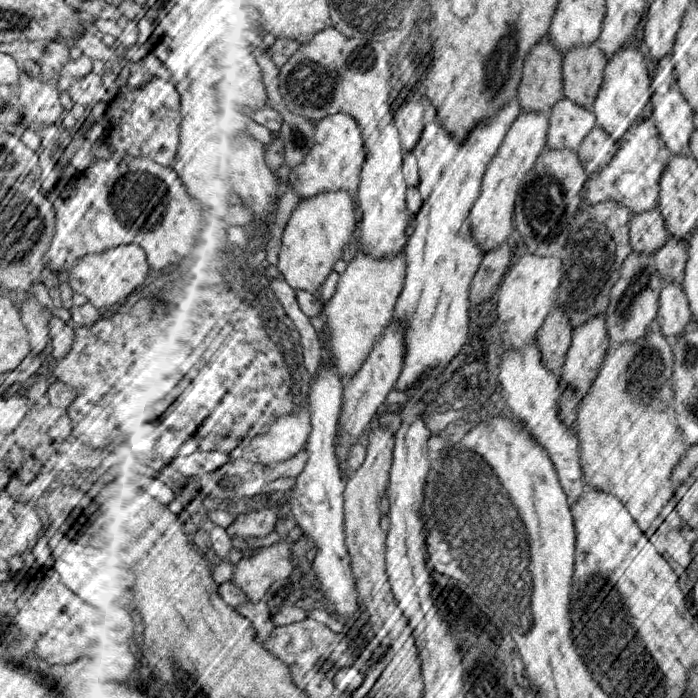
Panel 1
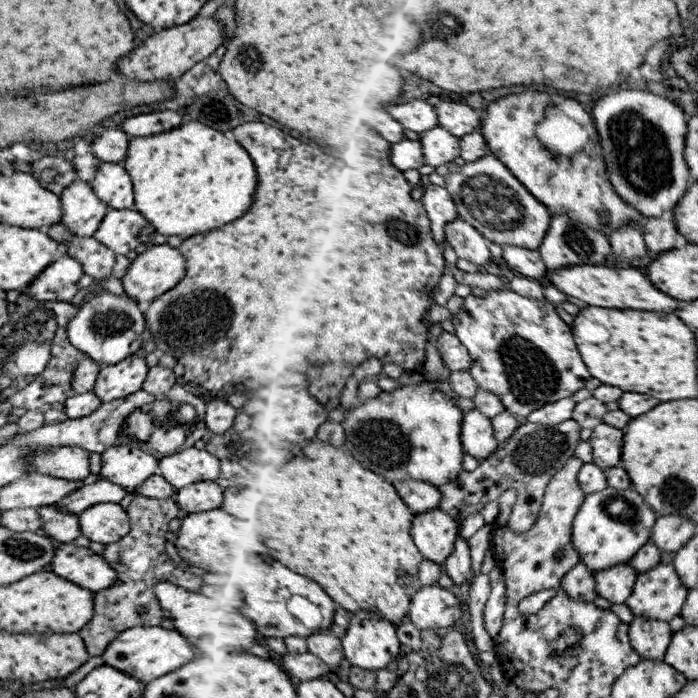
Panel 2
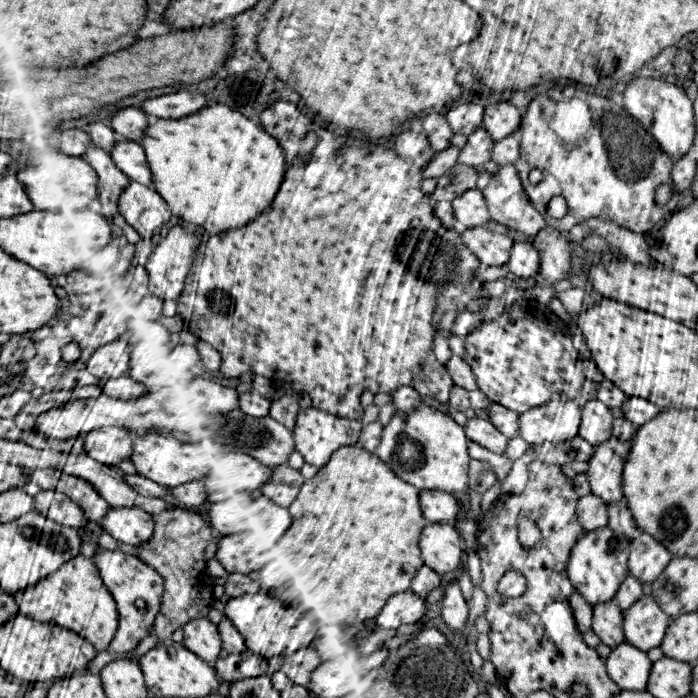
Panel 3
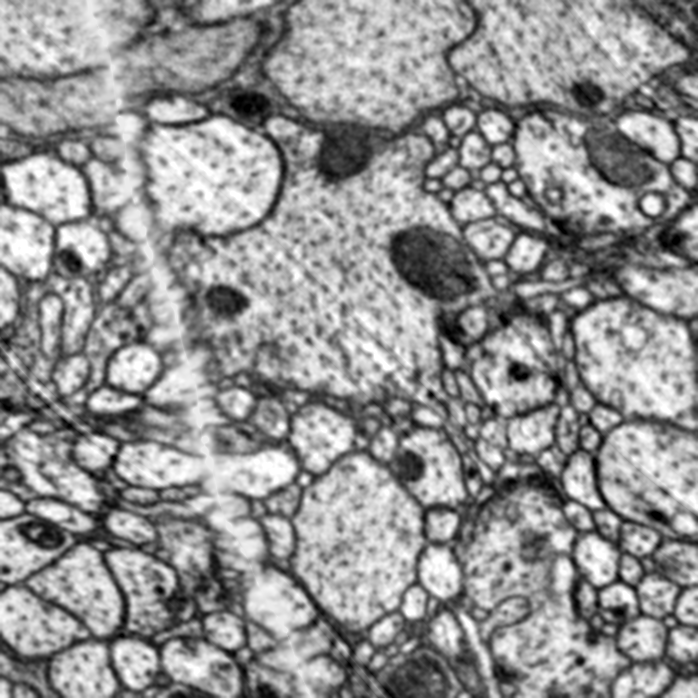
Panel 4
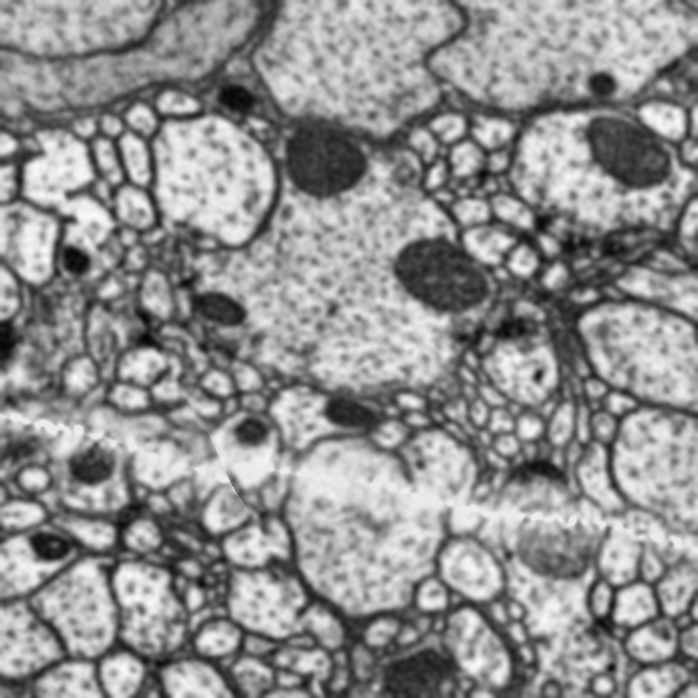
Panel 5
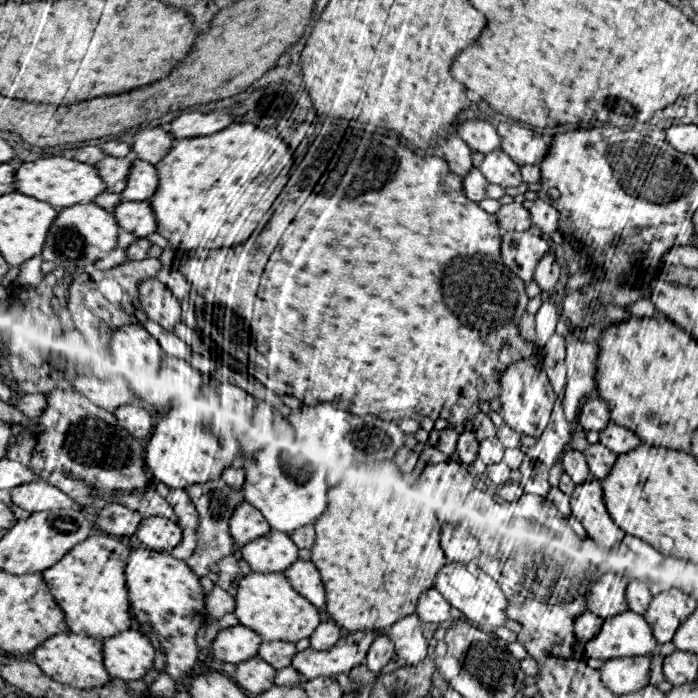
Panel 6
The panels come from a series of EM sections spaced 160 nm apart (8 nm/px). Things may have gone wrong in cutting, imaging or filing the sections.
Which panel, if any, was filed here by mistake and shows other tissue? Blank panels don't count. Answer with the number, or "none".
1

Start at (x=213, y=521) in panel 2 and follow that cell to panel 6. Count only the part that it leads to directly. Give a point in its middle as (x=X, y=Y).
(x=275, y=553)

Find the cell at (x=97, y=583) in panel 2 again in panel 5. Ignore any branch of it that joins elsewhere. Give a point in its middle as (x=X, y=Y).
(x=154, y=618)

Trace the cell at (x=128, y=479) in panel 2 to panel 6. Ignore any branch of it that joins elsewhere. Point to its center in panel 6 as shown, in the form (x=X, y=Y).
(x=195, y=447)

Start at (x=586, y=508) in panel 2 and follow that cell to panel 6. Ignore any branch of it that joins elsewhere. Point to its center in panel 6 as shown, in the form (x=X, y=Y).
(x=607, y=598)

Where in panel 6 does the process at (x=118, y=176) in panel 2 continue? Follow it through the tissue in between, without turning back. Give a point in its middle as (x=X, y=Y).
(x=143, y=181)

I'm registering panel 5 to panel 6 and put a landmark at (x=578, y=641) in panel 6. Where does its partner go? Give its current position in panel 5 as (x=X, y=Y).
(x=590, y=620)

